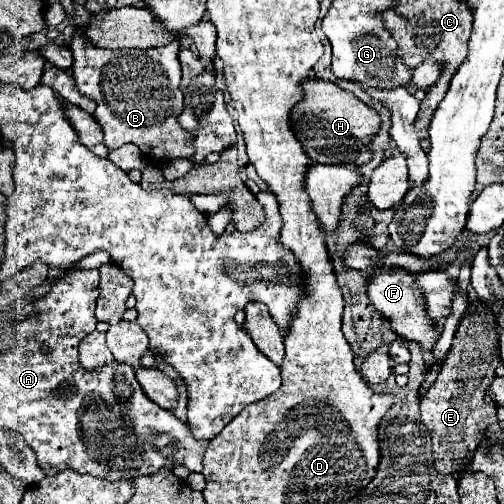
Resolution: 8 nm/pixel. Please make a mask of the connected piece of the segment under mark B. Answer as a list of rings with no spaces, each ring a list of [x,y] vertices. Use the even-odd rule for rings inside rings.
[[[76,31],[68,47],[74,53],[72,73],[76,87],[98,103],[94,119],[100,123],[104,143],[110,149],[134,143],[142,149],[148,161],[158,165],[192,157],[192,133],[186,133],[178,123],[178,115],[184,107],[184,97],[180,91],[178,37],[166,47],[138,51],[132,53],[132,57],[114,57],[114,53],[108,49],[92,47],[92,43],[88,43],[88,39]]]

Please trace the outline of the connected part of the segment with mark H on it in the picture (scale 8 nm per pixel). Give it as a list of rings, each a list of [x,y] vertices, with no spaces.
[[[308,79],[302,83],[304,99],[292,109],[292,129],[304,151],[314,163],[328,165],[364,165],[372,159],[368,145],[378,135],[380,115],[364,105],[352,93],[340,89],[336,83],[322,79]]]

